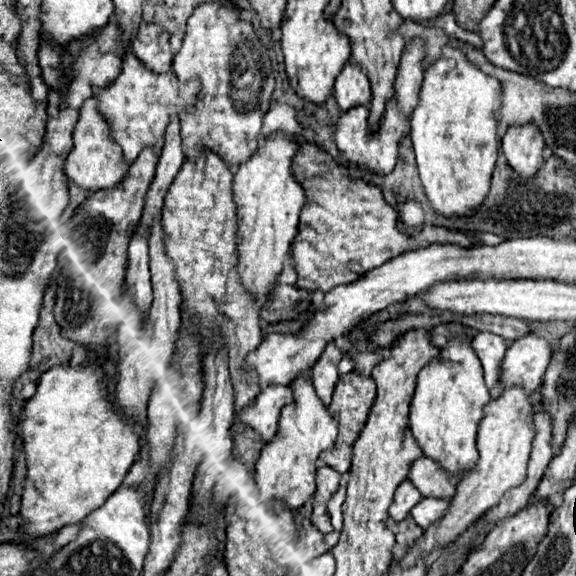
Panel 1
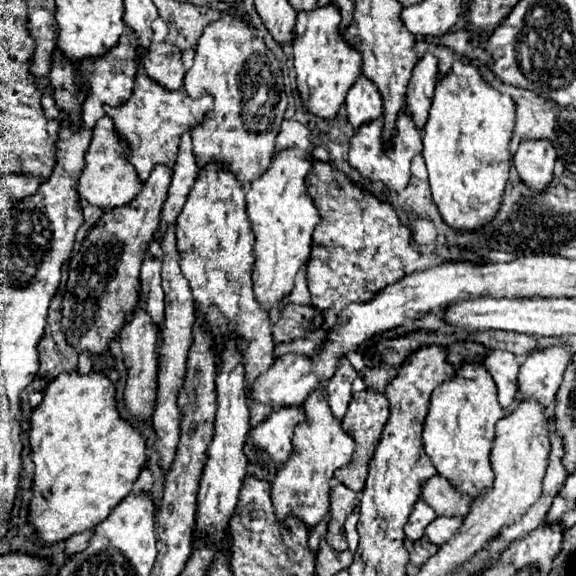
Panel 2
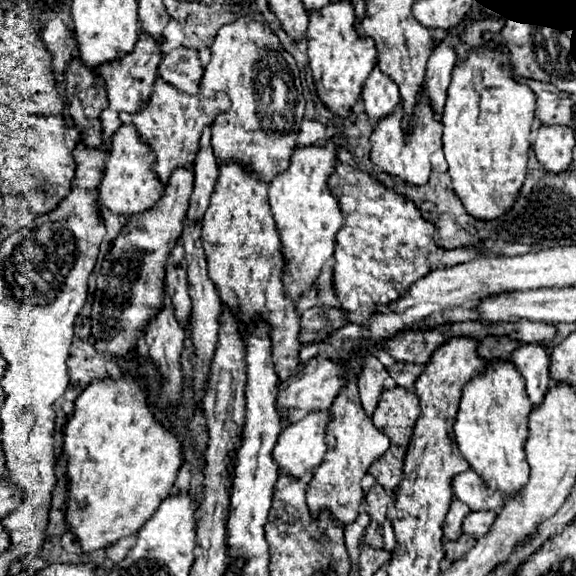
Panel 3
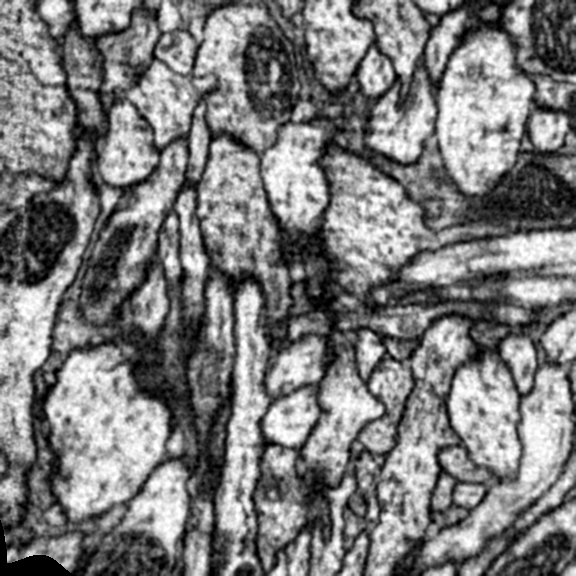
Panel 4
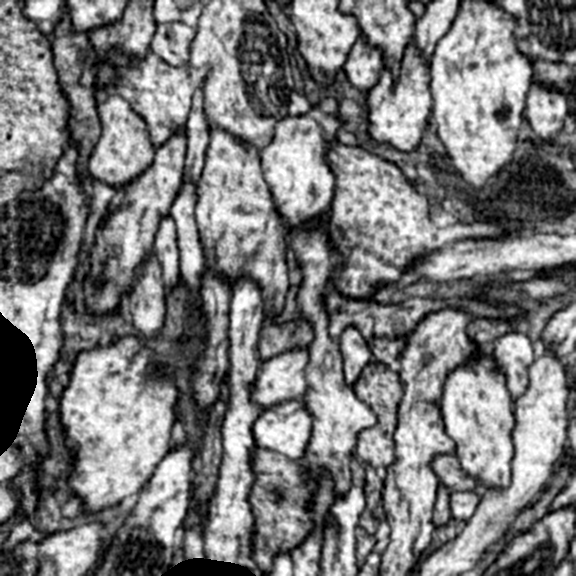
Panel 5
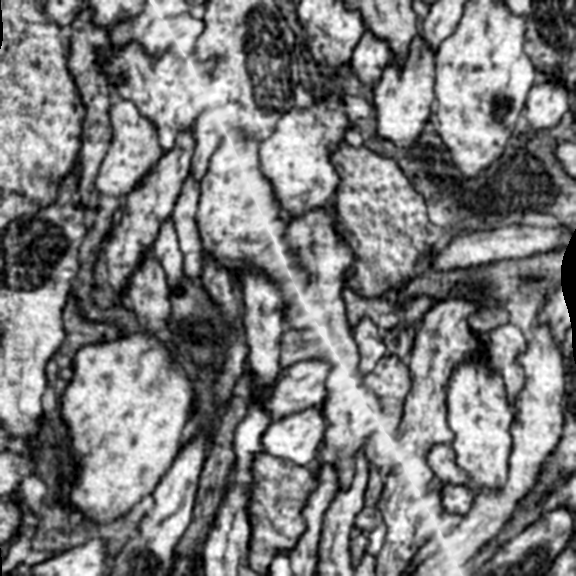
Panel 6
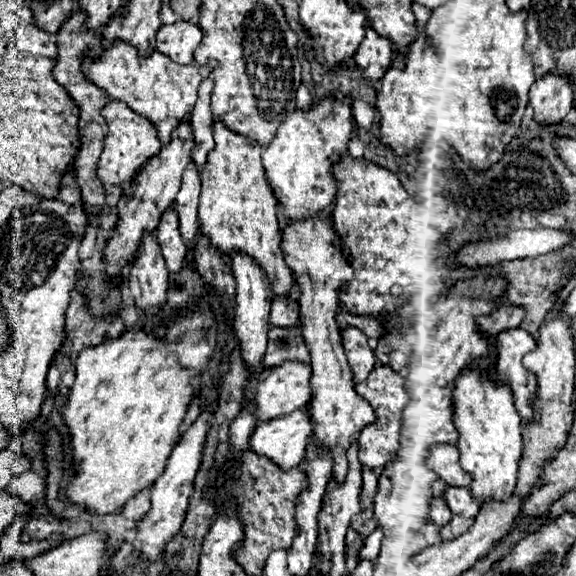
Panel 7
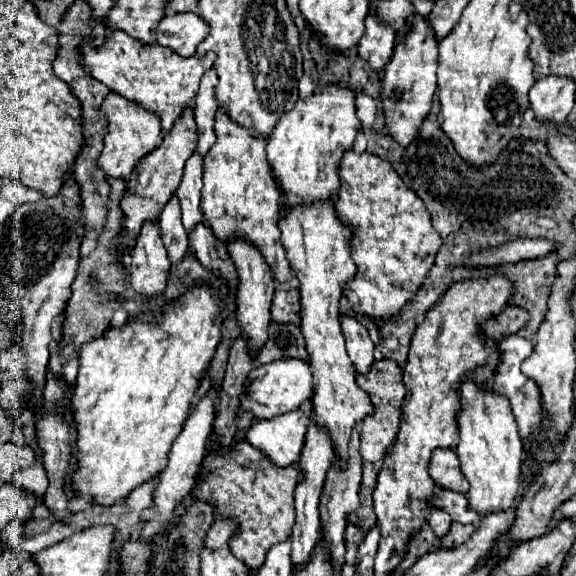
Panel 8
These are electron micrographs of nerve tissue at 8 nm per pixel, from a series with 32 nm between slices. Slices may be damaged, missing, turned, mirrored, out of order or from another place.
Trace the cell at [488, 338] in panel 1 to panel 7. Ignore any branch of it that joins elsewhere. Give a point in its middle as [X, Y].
[516, 344]

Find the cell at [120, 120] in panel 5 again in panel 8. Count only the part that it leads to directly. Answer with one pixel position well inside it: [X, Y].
[133, 133]

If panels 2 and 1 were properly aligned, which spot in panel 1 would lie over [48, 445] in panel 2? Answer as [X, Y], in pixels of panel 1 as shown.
[42, 435]

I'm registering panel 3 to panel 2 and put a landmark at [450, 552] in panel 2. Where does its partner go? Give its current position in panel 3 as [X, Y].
[486, 546]

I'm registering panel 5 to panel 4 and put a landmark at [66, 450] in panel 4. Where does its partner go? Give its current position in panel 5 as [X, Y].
[78, 448]

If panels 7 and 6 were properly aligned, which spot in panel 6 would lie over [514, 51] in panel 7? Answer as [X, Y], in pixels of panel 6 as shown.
[516, 51]

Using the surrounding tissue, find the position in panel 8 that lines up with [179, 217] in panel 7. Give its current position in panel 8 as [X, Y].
[180, 212]

